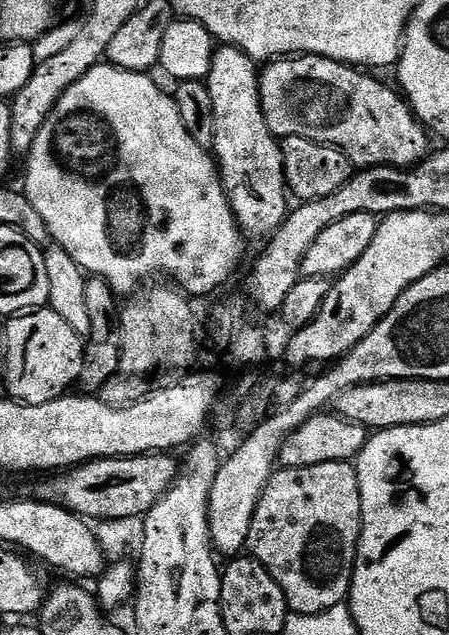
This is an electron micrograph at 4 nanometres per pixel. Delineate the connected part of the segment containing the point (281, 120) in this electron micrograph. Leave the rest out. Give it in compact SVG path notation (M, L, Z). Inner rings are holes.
M305 55L280 57L277 61L269 62L261 70L258 78L264 119L268 119L268 127L274 132L275 137L279 139L303 137L321 145L331 145L333 149L339 149L354 167L372 165L409 167L418 164L432 152L431 134L415 117L413 109L397 88L389 89L384 82L377 81L369 75L374 76L361 68L327 57Z

